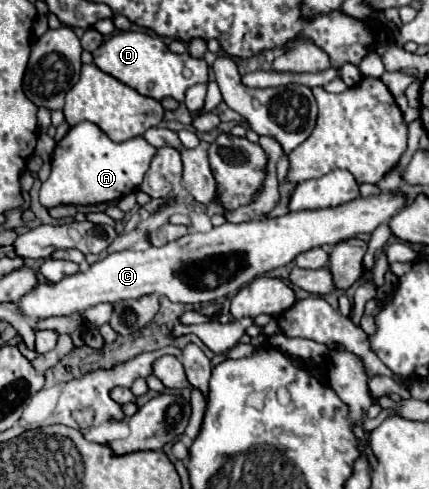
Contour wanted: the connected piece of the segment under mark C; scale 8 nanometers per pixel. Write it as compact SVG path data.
M381 192L369 198L357 198L347 204L325 210L291 212L281 218L261 218L243 224L225 222L211 232L191 232L165 246L149 246L147 250L113 252L87 270L63 278L57 284L43 284L25 294L17 306L27 318L43 320L49 316L65 316L71 312L83 314L99 302L119 302L145 294L165 294L171 302L211 302L223 296L233 296L253 278L273 268L293 262L301 252L315 246L333 246L363 232L373 232L379 224L389 222L393 214L405 206L405 198L393 192Z

